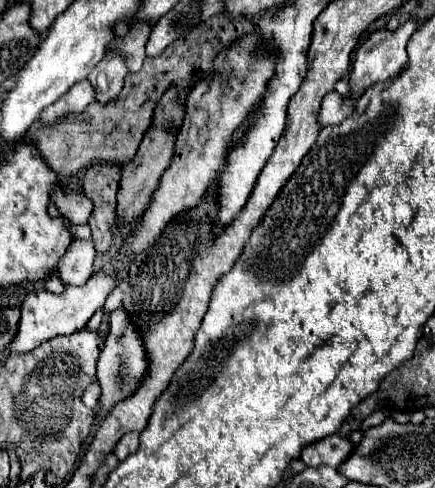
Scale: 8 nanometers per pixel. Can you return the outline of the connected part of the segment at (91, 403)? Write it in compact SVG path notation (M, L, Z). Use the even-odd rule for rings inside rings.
M92 382L92 384L84 390L84 394L82 394L82 402L84 402L88 408L98 410L98 396L100 396L100 388L98 388L98 384Z

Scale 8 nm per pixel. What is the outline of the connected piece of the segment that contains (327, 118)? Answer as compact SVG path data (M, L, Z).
M330 92L324 96L322 100L322 108L318 112L318 124L320 126L330 126L330 124L338 124L342 120L346 120L346 116L350 116L350 112L354 110L354 102L346 96L338 96L338 92Z

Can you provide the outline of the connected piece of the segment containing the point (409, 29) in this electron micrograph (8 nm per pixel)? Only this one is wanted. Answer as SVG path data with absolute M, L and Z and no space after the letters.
M410 20L406 24L402 24L398 30L390 32L390 30L376 30L370 34L370 38L358 48L356 52L356 60L352 64L352 74L350 74L350 96L352 94L362 94L364 90L368 90L370 86L374 86L376 82L386 82L394 76L398 76L406 64L406 44L410 40L410 36L414 34L414 30L418 28L418 22Z

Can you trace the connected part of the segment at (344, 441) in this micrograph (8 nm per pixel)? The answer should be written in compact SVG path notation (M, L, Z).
M332 434L332 436L326 436L310 446L306 446L302 450L302 460L306 462L306 466L332 466L332 468L338 468L346 456L350 456L354 450L352 442L348 438L342 438L338 434Z

